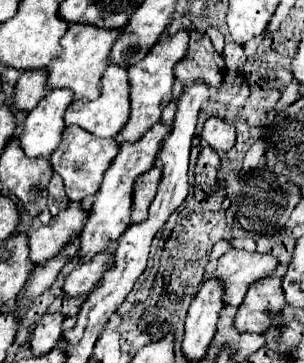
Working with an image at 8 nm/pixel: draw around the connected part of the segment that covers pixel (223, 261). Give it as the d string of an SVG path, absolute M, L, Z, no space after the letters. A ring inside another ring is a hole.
M229 250L217 260L217 268L205 274L205 280L217 278L223 286L223 304L239 306L245 298L245 288L259 280L261 276L271 276L279 266L277 258L259 252L245 250Z

